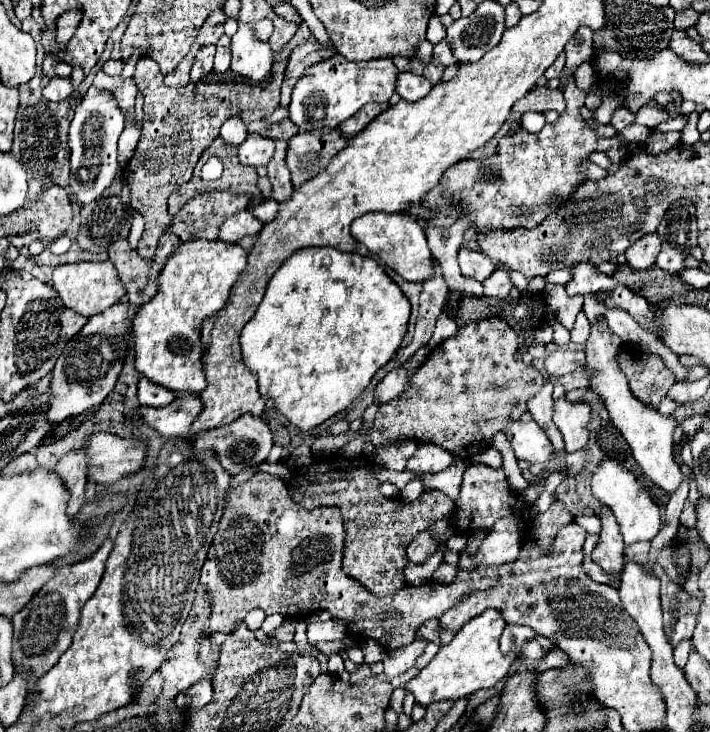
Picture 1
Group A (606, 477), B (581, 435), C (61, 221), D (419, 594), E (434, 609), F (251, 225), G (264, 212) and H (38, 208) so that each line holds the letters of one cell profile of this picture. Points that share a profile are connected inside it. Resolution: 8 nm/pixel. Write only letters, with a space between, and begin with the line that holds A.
A
B
C H
D E
F
G

